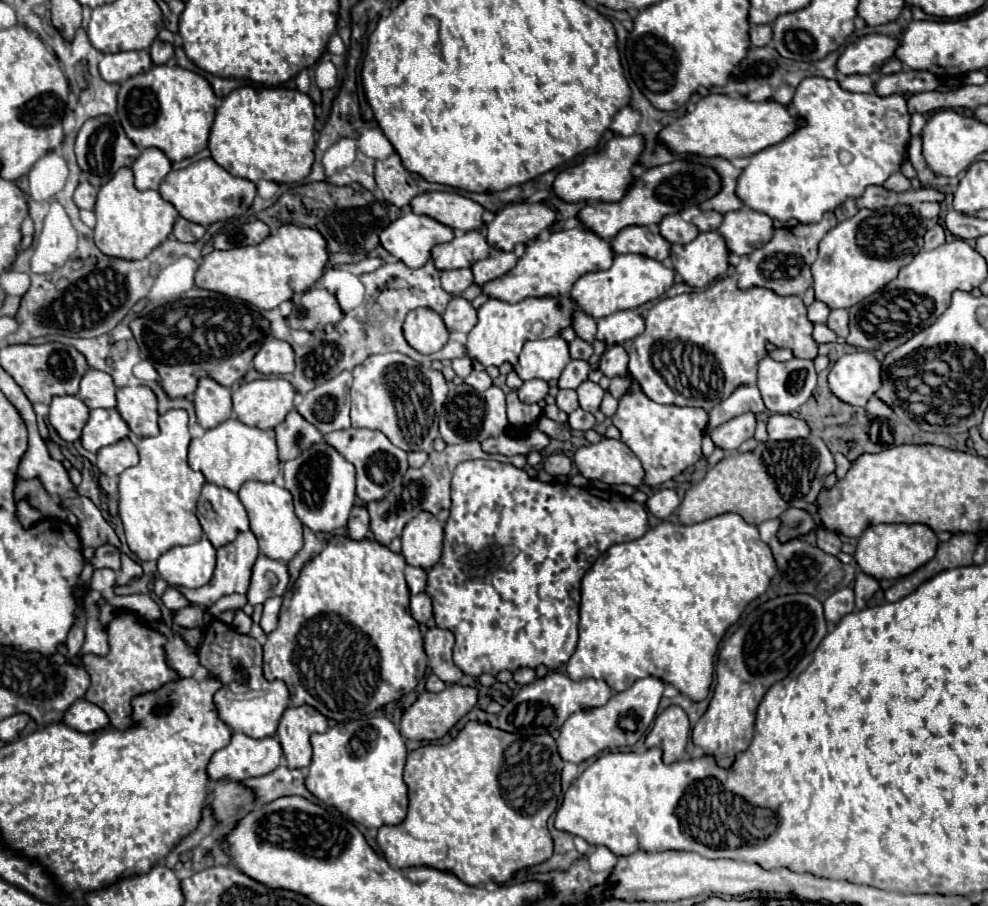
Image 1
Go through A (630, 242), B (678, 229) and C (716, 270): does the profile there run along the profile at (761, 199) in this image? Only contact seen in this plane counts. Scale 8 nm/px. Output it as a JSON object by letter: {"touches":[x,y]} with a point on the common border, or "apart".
{"A":"apart","B":"apart","C":"apart"}

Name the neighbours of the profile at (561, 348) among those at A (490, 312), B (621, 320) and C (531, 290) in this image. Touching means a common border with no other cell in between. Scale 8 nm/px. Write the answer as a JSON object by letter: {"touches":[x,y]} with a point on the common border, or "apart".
{"A":{"touches":[530,340]},"B":"apart","C":"apart"}

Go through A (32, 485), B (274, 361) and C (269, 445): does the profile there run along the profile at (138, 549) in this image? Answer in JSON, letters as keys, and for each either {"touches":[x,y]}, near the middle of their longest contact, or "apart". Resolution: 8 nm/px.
{"A":"apart","B":"apart","C":{"touches":[197,471]}}

